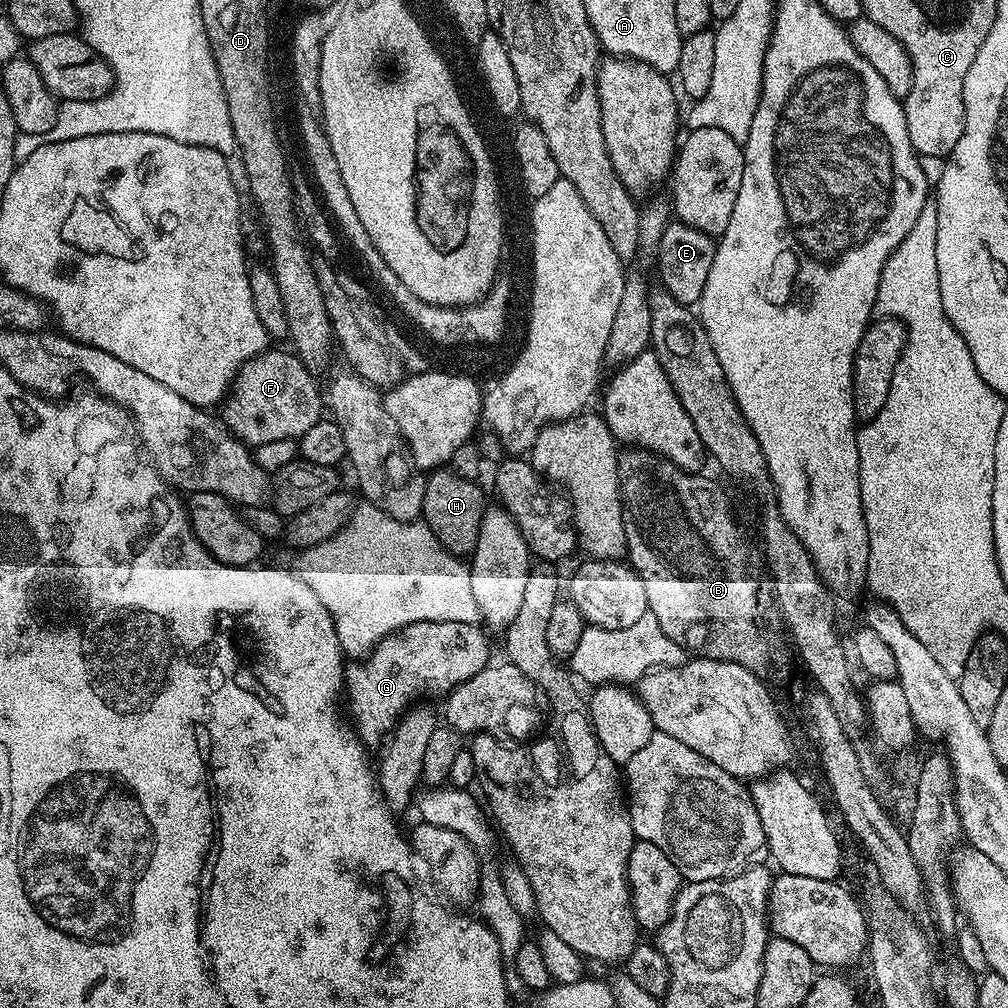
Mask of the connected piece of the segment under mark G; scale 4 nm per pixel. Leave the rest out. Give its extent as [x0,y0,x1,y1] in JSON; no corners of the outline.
[346,622,488,746]

